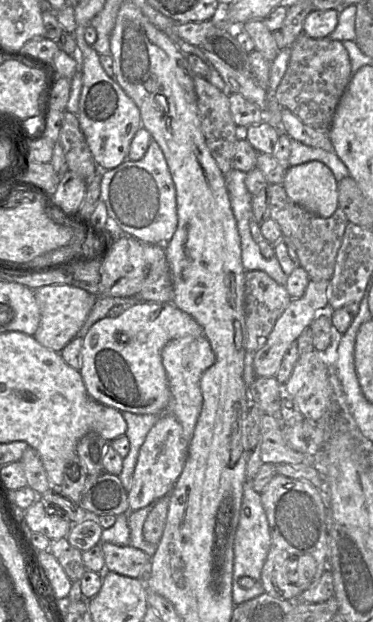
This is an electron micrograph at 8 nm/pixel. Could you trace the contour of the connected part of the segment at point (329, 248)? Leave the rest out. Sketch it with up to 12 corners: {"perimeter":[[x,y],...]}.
{"perimeter":[[265,190],[270,218],[311,280],[329,281],[348,223]]}

